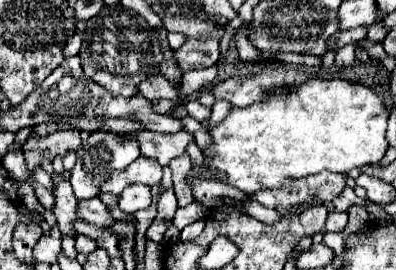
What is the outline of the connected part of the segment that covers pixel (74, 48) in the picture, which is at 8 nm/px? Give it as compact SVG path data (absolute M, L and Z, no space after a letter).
M84 22L78 24L78 34L72 36L68 42L66 42L66 48L64 48L64 56L70 58L70 56L76 56L80 52L80 46L82 46L82 32L84 32Z

